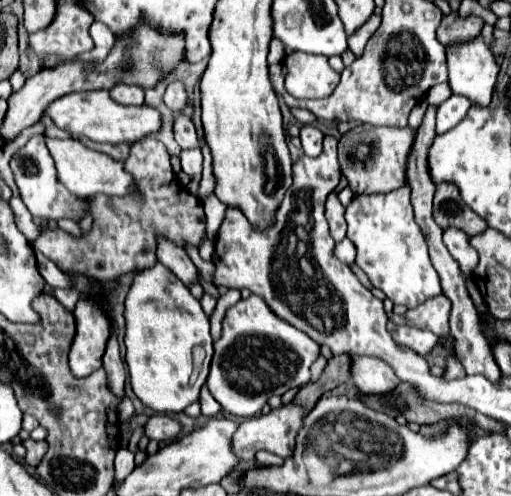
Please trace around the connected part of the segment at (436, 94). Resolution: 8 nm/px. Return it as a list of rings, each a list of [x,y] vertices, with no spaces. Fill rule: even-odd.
[[[448,82],[431,87],[426,93],[426,101],[431,105],[440,105],[452,94]]]

